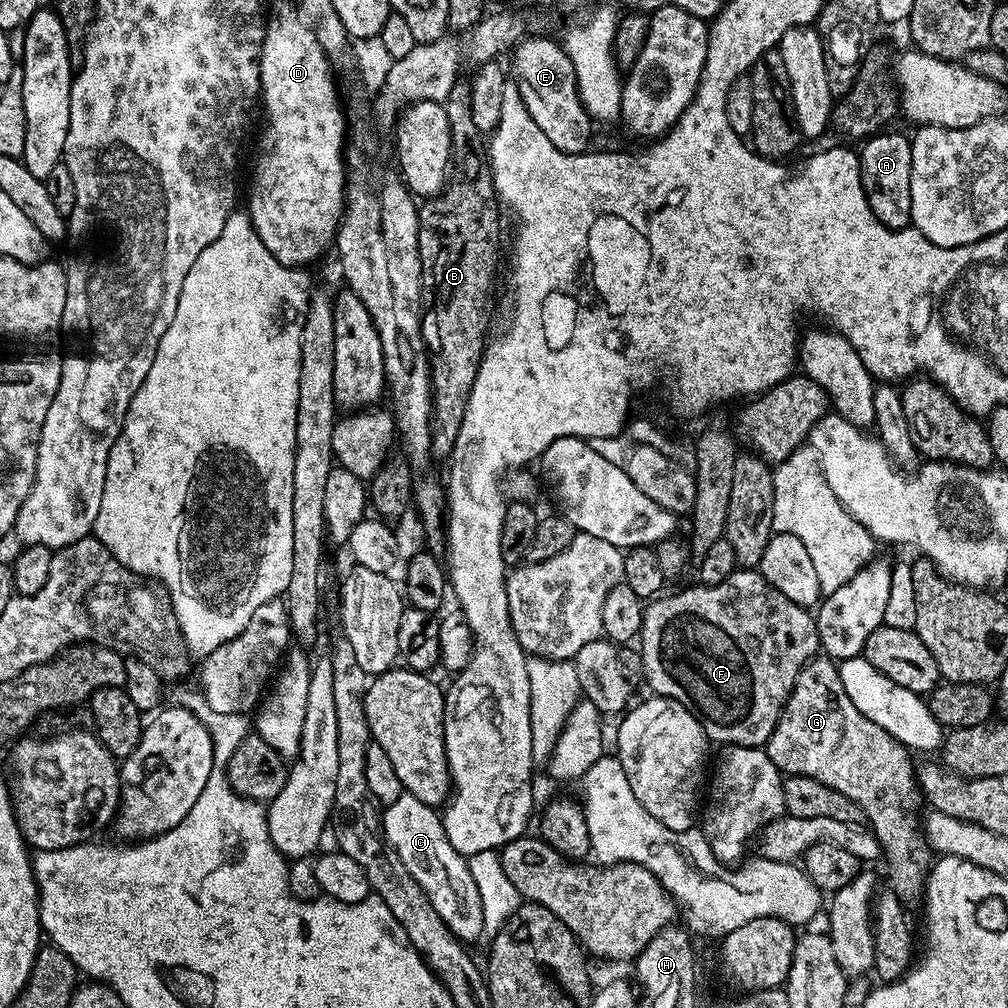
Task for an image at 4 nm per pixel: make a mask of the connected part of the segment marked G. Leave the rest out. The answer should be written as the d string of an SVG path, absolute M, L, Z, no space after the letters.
M813 658L804 665L794 682L792 692L780 711L778 722L770 734L766 745L770 762L789 776L814 778L853 800L863 810L867 823L880 843L883 859L888 859L888 880L890 891L900 903L911 906L924 894L924 881L934 863L934 853L928 846L928 839L918 827L918 816L912 811L922 804L920 786L916 783L916 768L910 757L909 749L899 744L878 722L870 722L846 694L842 686L837 661L827 658Z

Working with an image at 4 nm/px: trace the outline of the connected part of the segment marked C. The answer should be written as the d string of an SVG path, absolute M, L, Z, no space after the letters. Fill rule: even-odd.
M405 794L383 809L382 827L385 840L398 854L402 866L406 866L418 886L422 886L434 910L438 910L442 922L457 940L469 942L483 937L484 901L480 899L480 884L477 877L476 880L472 877L472 868L468 865L471 863L450 846L441 813L433 805Z

